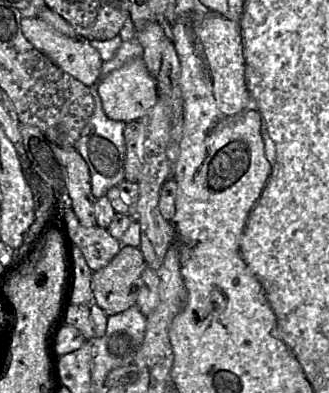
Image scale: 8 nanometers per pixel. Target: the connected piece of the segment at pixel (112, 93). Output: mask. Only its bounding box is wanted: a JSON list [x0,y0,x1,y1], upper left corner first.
[98,57,158,123]

